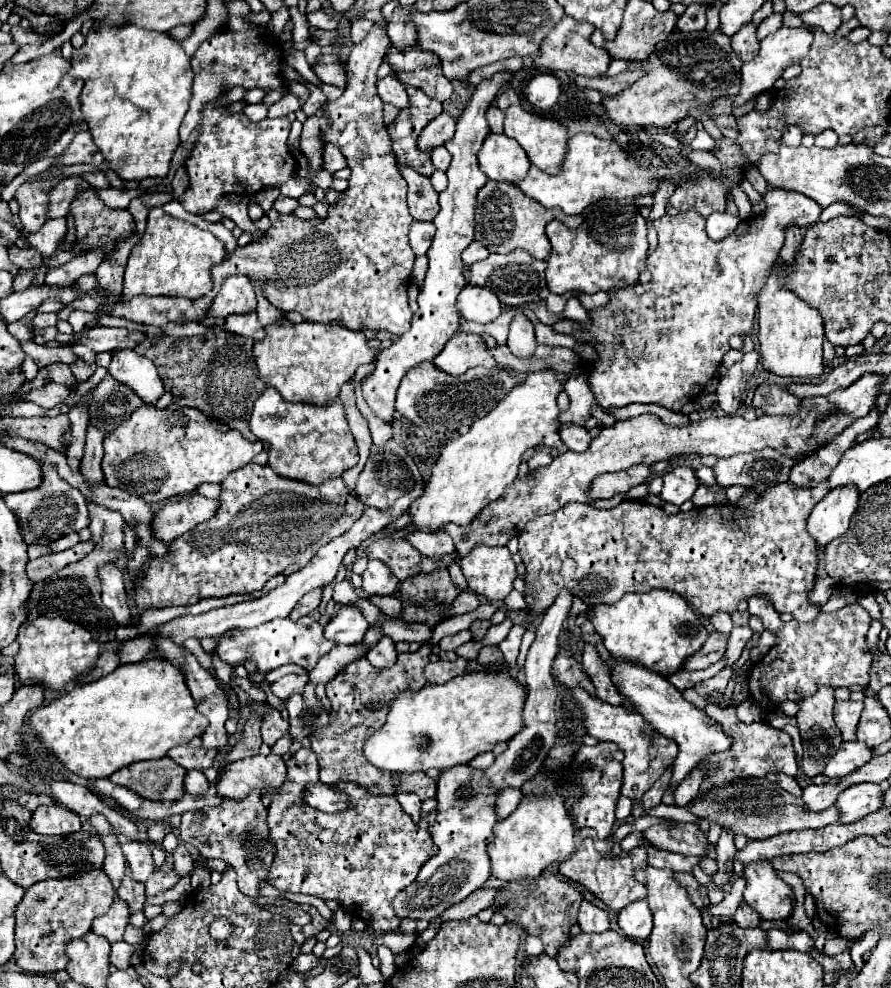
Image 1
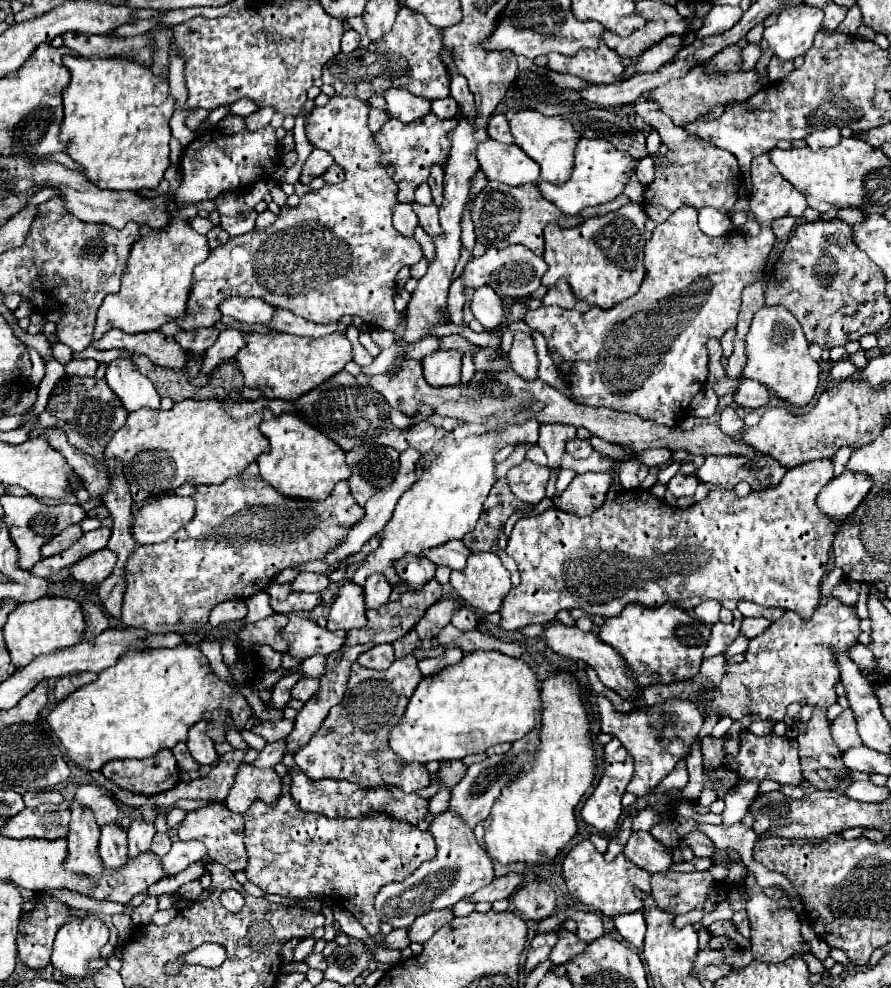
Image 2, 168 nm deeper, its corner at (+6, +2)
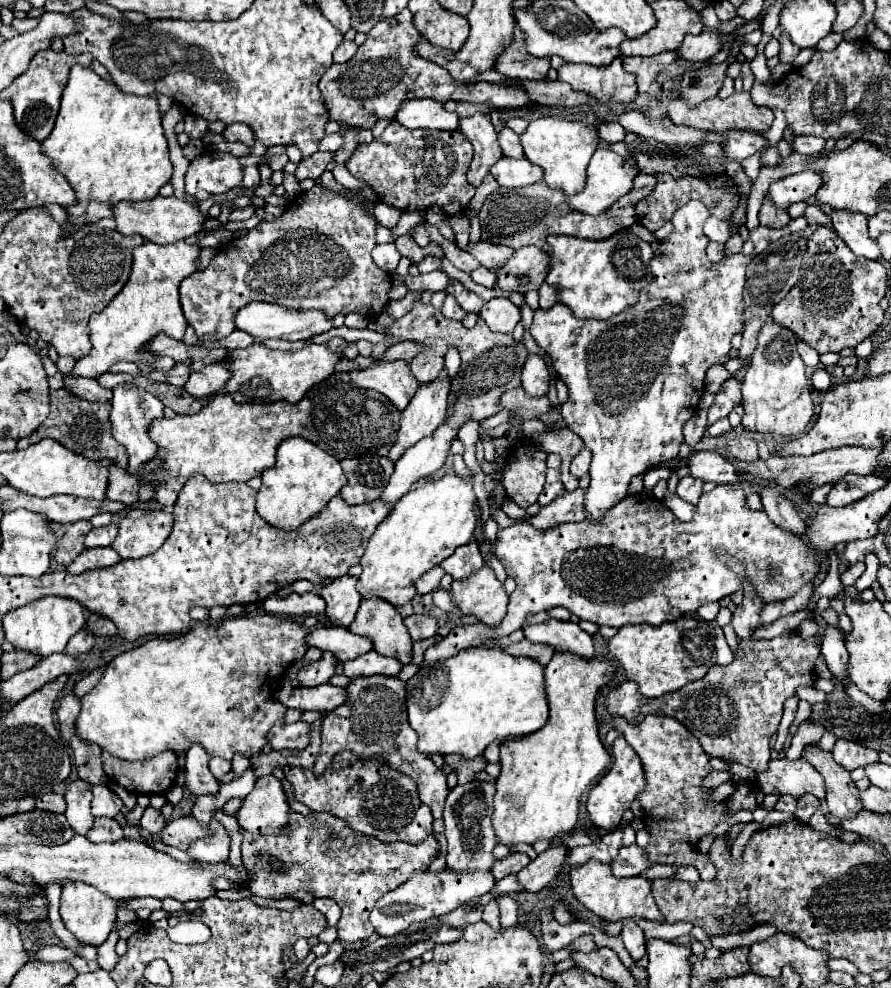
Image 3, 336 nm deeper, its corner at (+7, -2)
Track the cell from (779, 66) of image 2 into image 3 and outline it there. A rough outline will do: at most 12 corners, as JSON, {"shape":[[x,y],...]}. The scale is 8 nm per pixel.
{"shape":[[782,35],[780,41],[780,63],[792,65],[800,49]]}

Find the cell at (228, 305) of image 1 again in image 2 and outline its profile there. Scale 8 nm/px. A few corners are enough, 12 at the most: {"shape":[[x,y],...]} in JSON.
{"shape":[[231,297],[221,313],[243,323],[265,325],[275,307],[255,297]]}

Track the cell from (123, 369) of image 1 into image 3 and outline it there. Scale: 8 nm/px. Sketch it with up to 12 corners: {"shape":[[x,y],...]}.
{"shape":[[134,383],[112,389],[112,435],[128,471],[156,455],[146,429],[164,405]]}

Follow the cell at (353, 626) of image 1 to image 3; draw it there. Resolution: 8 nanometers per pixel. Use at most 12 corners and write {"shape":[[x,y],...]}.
{"shape":[[344,575],[320,589],[332,623],[350,627],[362,595]]}

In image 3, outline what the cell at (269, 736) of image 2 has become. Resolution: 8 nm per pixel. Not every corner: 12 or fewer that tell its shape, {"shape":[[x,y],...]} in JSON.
{"shape":[[308,723],[274,725],[272,749],[304,749],[310,743]]}

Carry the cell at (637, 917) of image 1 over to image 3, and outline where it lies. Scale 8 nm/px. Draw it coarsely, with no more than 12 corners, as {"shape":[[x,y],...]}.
{"shape":[[632,919],[624,923],[624,947],[632,959],[646,955],[644,931]]}

